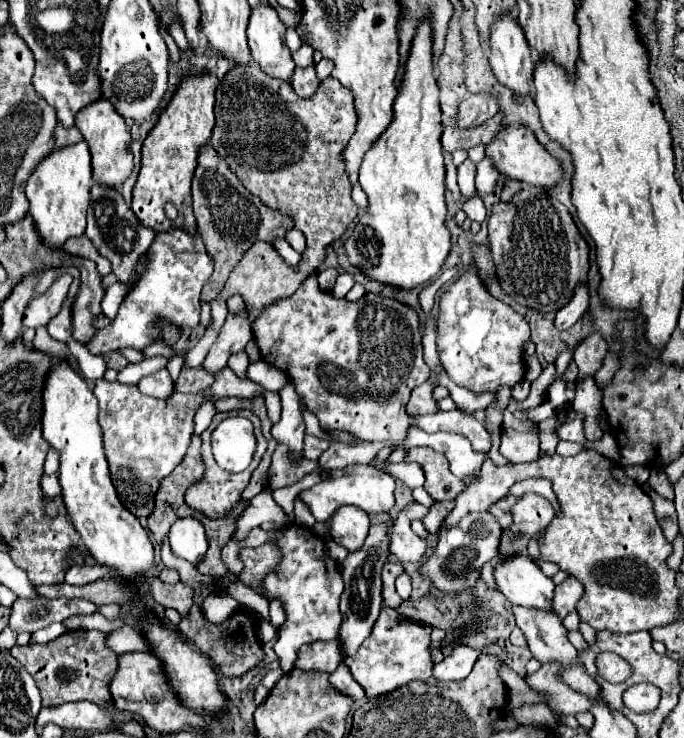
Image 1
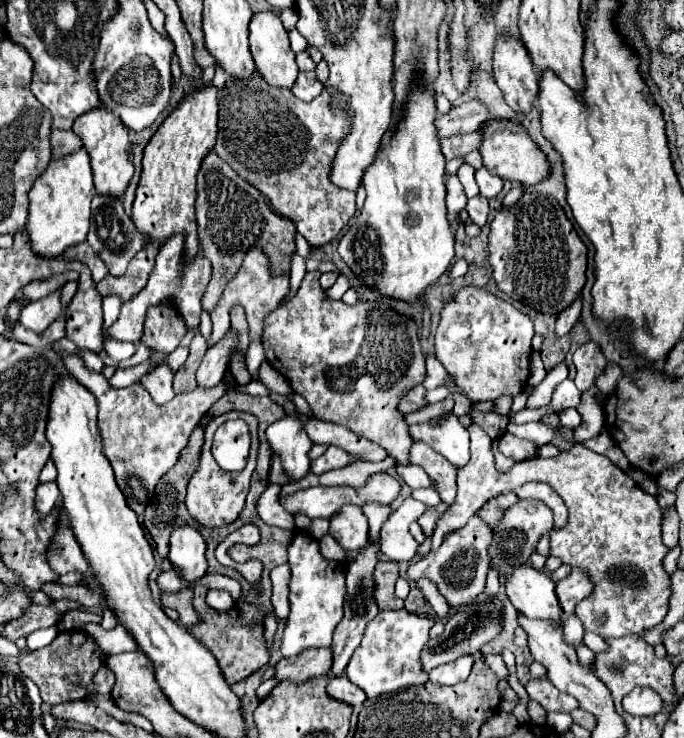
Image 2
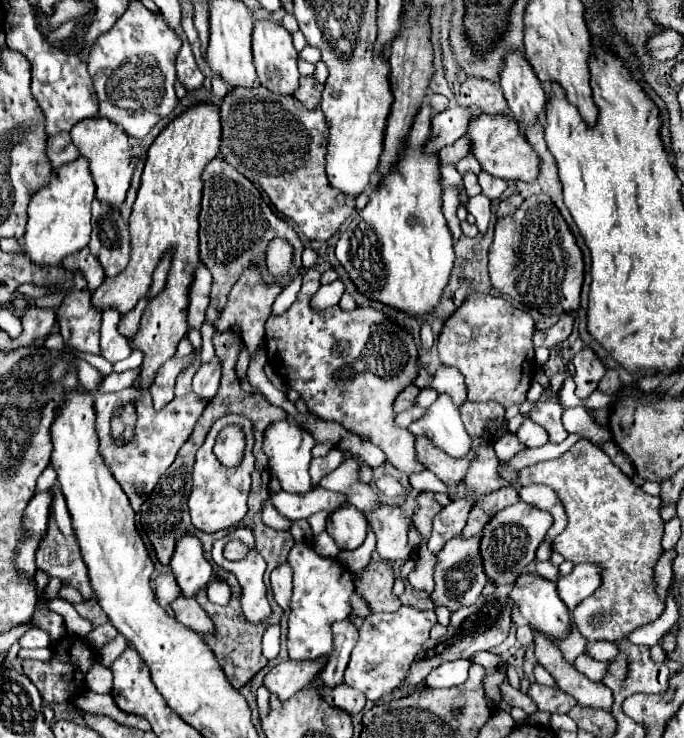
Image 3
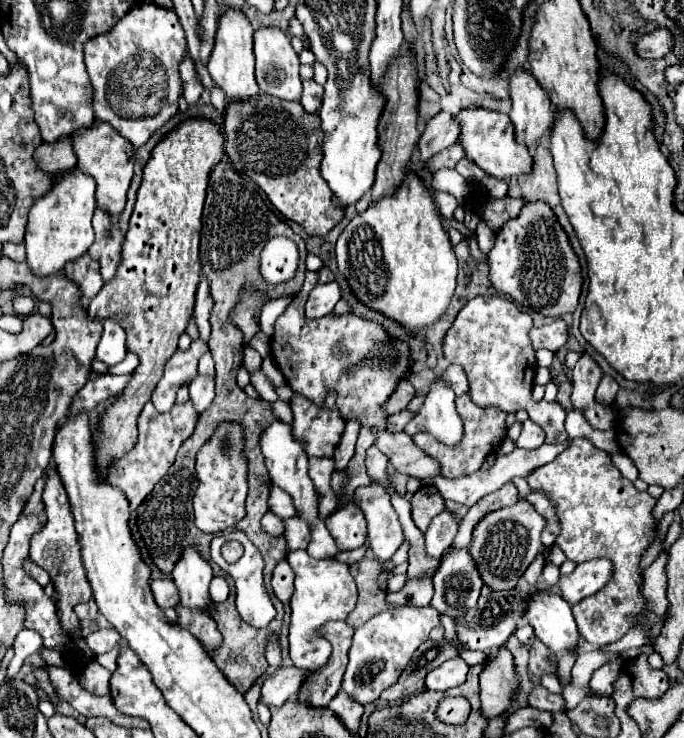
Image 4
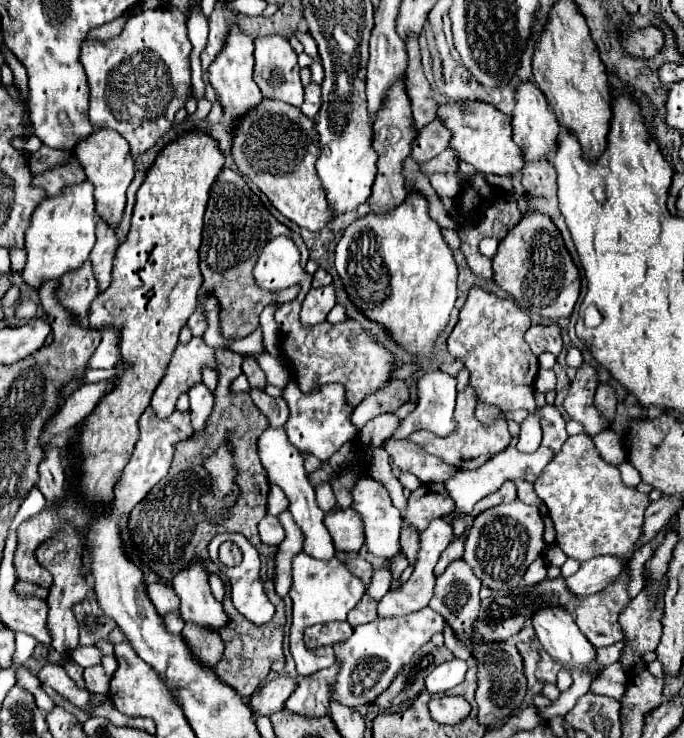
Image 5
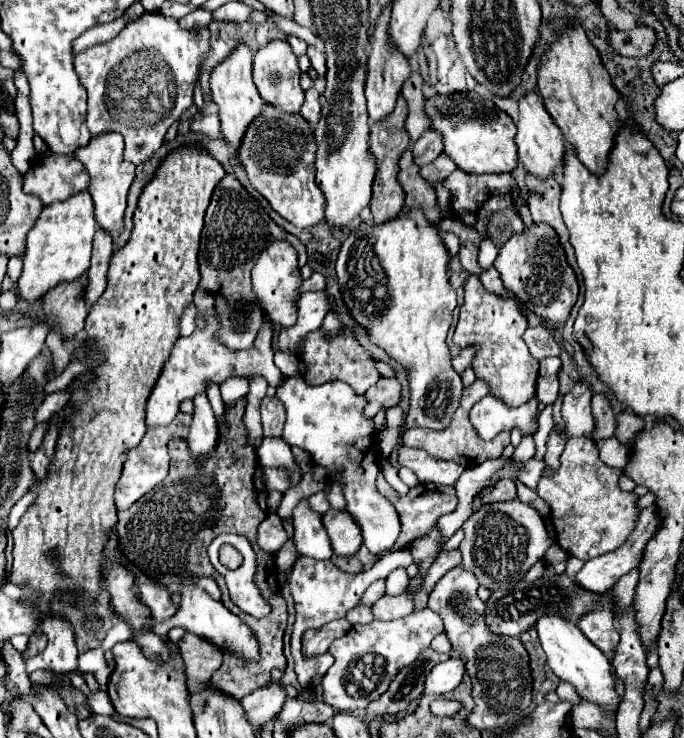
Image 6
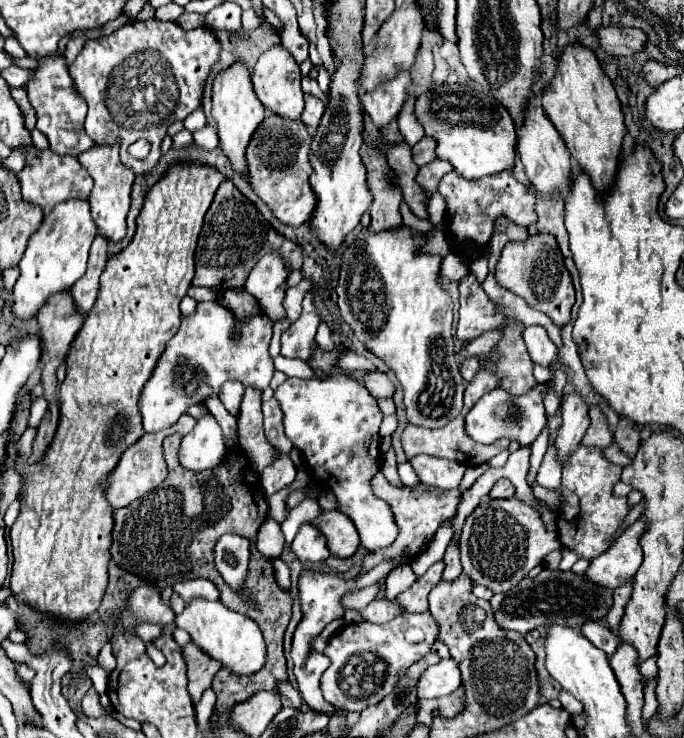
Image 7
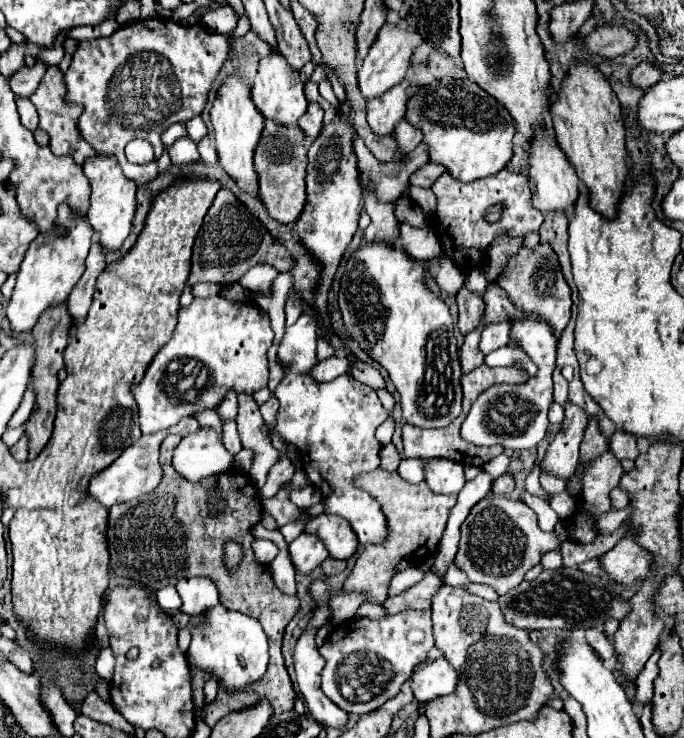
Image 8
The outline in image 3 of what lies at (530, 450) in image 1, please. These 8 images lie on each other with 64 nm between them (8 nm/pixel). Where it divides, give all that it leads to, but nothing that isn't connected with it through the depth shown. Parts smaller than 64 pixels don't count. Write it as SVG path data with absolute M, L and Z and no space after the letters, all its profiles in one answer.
M504 434L500 440L494 442L494 450L498 458L514 458L518 452L526 450L526 446L518 438L514 438L514 434Z

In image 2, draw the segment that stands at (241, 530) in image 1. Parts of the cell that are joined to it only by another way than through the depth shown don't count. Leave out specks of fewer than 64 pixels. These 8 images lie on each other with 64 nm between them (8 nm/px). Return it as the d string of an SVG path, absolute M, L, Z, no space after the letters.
M268 484L268 488L260 494L260 498L256 502L258 518L270 526L294 530L294 516L282 508L282 504L278 500L278 492L280 492L278 484Z

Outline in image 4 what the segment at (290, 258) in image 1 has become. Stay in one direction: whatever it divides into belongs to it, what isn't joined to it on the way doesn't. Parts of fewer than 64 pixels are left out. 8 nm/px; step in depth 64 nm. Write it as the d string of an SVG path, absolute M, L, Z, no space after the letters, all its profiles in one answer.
M282 296L282 298L274 298L270 300L264 308L262 308L262 314L260 314L260 326L262 326L262 332L266 336L272 336L272 324L274 320L286 310L286 306L292 302L290 296Z

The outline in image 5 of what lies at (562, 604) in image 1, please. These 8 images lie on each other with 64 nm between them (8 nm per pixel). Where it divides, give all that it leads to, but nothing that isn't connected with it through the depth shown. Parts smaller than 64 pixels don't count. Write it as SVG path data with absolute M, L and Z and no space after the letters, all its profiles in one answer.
M612 556L592 558L588 562L582 562L576 574L566 578L566 588L576 598L584 598L604 590L612 582L612 578L620 574L620 570L622 570L622 562L618 558L612 558Z

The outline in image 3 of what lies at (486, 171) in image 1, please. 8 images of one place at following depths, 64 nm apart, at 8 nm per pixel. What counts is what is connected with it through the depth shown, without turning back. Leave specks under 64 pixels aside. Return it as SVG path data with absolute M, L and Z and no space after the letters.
M484 170L478 174L478 184L482 186L482 194L488 196L490 200L500 198L502 192L506 190L506 182L504 182L502 178L494 178L494 176L490 176L490 174L484 172Z

